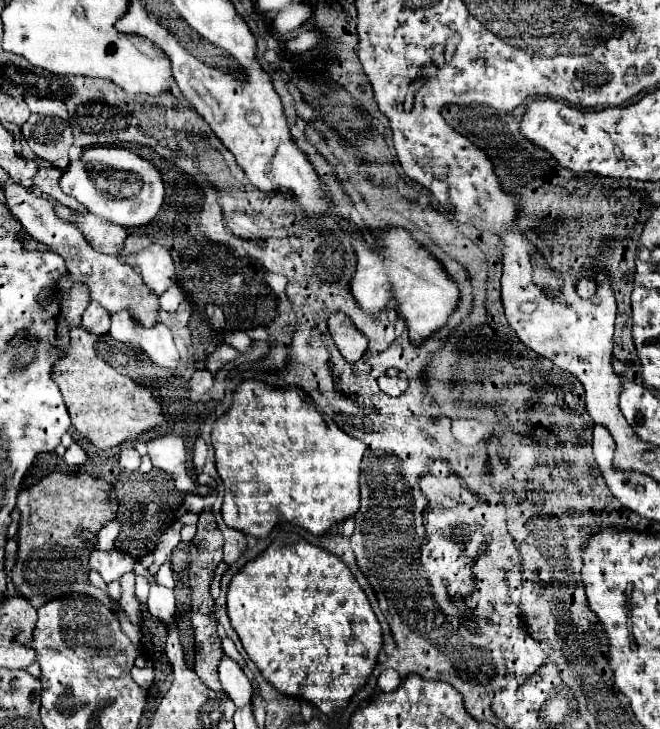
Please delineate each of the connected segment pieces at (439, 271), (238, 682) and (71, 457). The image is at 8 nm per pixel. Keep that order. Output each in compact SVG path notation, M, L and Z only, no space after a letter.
M387 227L385 233L375 235L371 241L359 239L353 233L351 235L351 245L353 245L353 251L355 251L355 259L357 259L357 269L355 269L355 275L353 275L351 283L349 283L349 291L351 291L353 299L357 301L361 311L365 315L371 315L371 317L379 317L379 313L383 309L389 309L389 305L393 305L395 313L407 323L409 341L415 347L421 347L431 335L435 335L437 329L445 327L449 317L459 309L459 301L461 301L459 285L447 273L445 265L431 251L427 251L425 245L415 241L407 229Z
M223 655L219 661L219 679L221 679L223 691L233 699L237 707L251 703L251 697L253 697L251 683L245 671L227 655Z
M75 443L75 445L71 445L67 451L65 451L65 463L67 465L83 465L85 463L85 459L87 459L87 455L85 455L85 451Z

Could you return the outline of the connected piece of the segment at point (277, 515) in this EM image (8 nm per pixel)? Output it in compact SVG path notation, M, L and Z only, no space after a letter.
M257 379L241 381L233 391L231 407L213 423L211 443L215 447L217 473L225 485L221 515L231 529L267 537L279 521L289 521L313 535L321 535L333 523L355 515L359 507L359 463L365 443L347 435L335 421L327 421L301 387L281 389Z

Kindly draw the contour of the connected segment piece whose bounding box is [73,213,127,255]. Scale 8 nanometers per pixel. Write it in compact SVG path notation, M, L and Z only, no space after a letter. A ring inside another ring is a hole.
M85 213L81 217L73 215L73 223L77 223L85 239L99 253L105 253L105 255L115 255L115 251L125 243L125 237L127 237L127 229L115 227L113 223L107 223L105 219L99 219L97 215L91 215L91 213Z

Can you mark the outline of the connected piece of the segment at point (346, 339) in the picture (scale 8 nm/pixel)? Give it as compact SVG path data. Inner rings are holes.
M333 313L327 321L327 327L337 349L349 363L355 363L363 357L367 349L367 337L361 331L355 331L355 325L347 319L347 315Z

